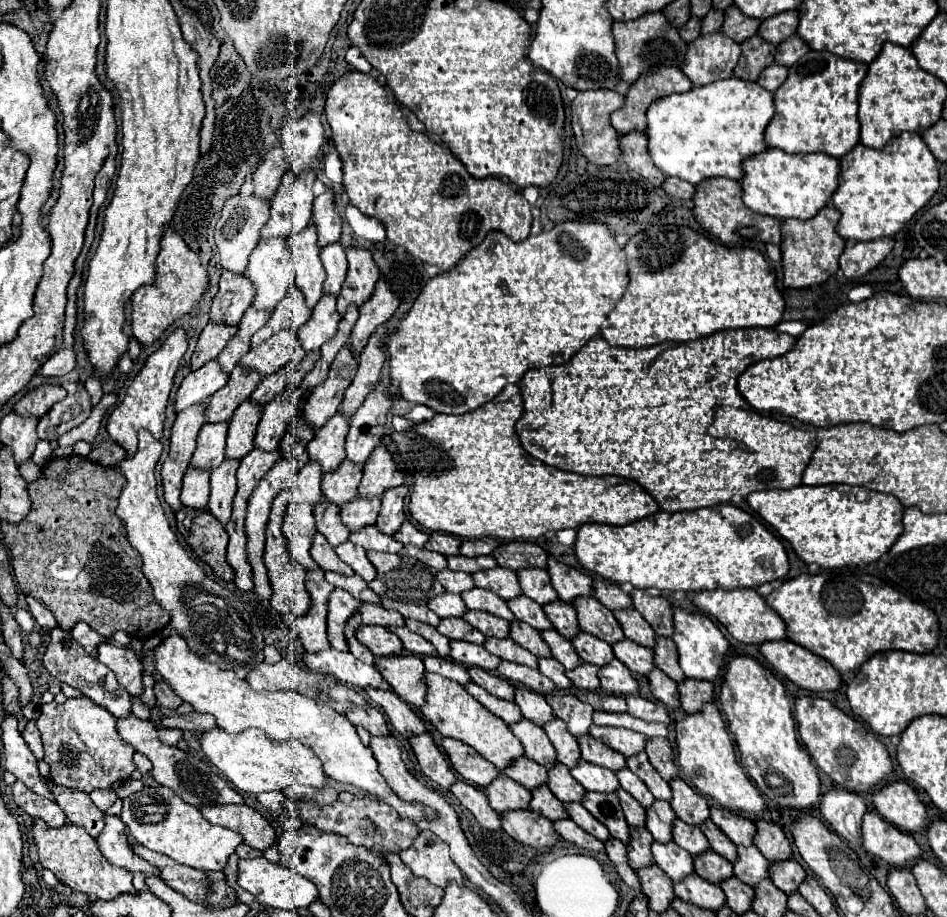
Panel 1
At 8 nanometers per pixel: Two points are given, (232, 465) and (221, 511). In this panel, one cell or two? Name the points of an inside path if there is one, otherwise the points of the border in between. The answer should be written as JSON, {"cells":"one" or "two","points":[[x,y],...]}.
{"cells":"one","points":[[221,471],[224,511]]}

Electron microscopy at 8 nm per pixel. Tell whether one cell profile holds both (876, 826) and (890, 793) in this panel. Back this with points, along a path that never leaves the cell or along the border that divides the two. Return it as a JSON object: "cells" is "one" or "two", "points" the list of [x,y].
{"cells":"two","points":[[872,809],[891,824],[898,826],[902,831],[915,835]]}

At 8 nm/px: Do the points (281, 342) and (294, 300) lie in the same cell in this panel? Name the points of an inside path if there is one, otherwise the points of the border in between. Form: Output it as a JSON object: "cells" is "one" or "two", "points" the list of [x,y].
{"cells":"two","points":[[252,347],[259,346],[269,336],[273,336],[273,334],[285,328],[298,331]]}

